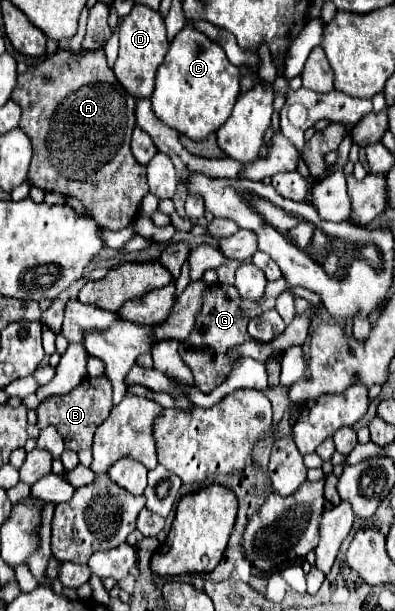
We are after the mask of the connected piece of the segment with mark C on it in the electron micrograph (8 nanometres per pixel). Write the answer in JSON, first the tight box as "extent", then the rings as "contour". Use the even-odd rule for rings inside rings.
{"extent":[150,26,240,140],"contour":[[[184,26],[178,32],[178,36],[172,40],[164,62],[156,72],[156,88],[150,102],[152,102],[154,114],[164,124],[178,130],[180,134],[186,134],[192,140],[204,140],[210,132],[216,132],[224,124],[224,120],[228,120],[232,106],[238,98],[238,92],[240,92],[240,70],[234,64],[230,64],[220,44],[212,42],[206,34],[194,30],[192,26]]]}

